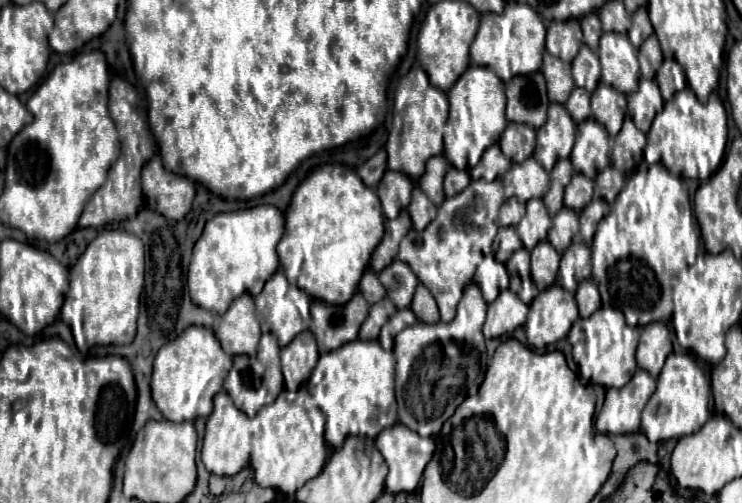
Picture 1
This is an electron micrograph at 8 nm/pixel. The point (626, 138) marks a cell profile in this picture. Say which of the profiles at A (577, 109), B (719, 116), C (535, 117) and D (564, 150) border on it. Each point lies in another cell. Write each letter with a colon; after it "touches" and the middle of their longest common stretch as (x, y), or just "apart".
A: apart
B: touches (644, 148)
C: apart
D: apart

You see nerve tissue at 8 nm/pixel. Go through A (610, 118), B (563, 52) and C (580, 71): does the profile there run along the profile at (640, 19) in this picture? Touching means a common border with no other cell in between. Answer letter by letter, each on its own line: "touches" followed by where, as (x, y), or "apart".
A: apart
B: apart
C: apart

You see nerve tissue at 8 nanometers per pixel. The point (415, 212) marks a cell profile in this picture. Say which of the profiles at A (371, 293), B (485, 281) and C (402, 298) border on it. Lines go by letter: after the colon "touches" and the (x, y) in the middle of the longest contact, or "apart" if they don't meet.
A: apart
B: apart
C: apart

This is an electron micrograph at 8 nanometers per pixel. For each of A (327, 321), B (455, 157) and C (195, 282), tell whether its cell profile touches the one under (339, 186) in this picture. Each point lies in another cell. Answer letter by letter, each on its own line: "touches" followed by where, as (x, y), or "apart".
A: touches (334, 304)
B: apart
C: touches (279, 241)

